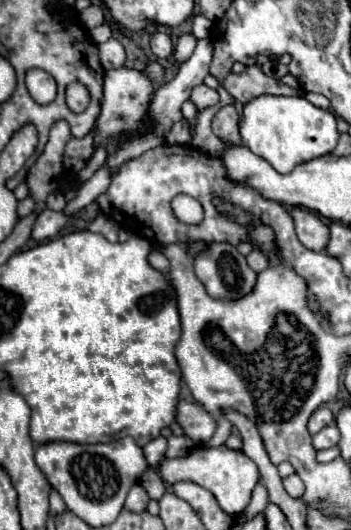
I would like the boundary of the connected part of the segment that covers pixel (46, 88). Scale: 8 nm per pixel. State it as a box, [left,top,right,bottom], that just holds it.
[26,68,56,104]

